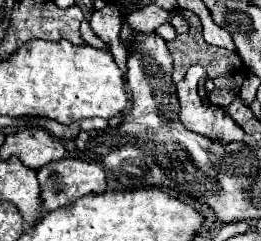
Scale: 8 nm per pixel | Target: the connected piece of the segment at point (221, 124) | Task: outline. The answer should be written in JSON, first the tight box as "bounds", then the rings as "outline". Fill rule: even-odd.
{"bounds":[177,66,245,140],"outline":[[[191,66],[187,70],[187,76],[177,84],[177,96],[181,102],[179,120],[185,128],[211,140],[243,140],[245,132],[239,128],[239,124],[235,124],[235,120],[225,112],[225,108],[205,104],[205,100],[199,96],[199,80],[205,76],[207,74],[201,66]]]}

